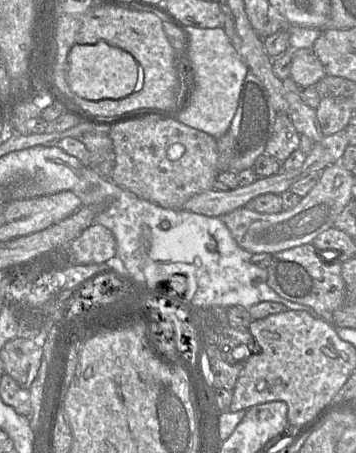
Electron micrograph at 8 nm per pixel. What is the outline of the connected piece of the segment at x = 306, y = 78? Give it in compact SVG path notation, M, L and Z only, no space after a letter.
M312 48L294 50L290 77L300 87L315 86L325 76L324 66Z

